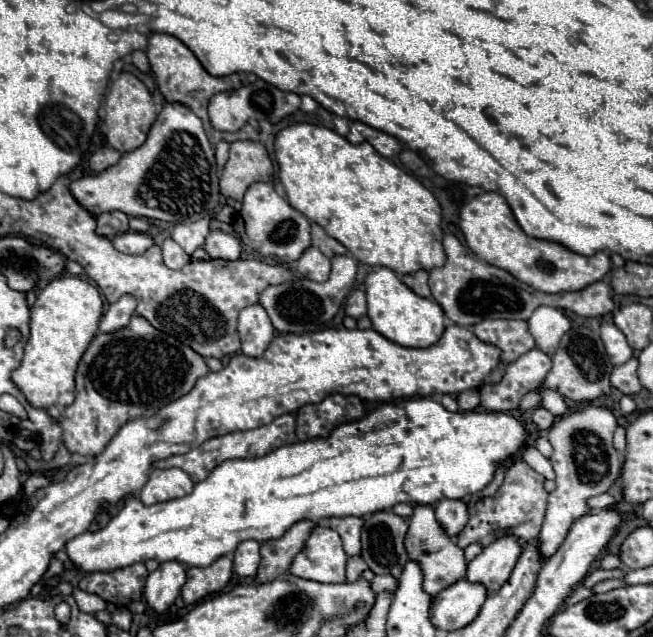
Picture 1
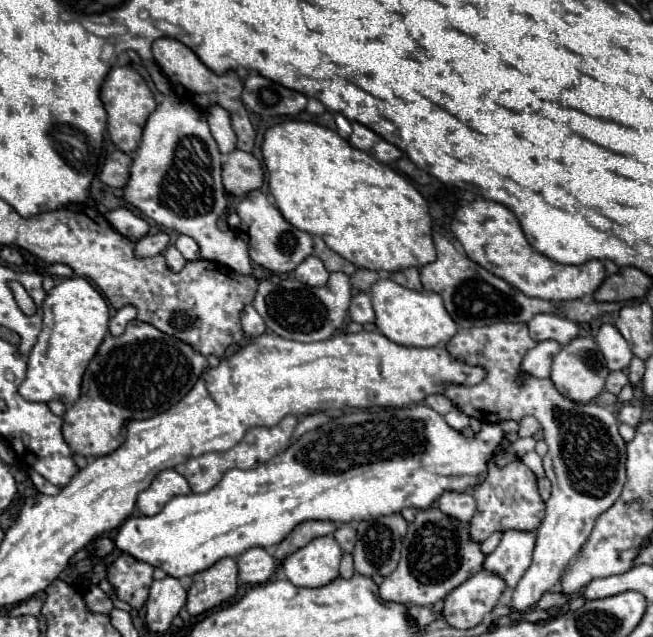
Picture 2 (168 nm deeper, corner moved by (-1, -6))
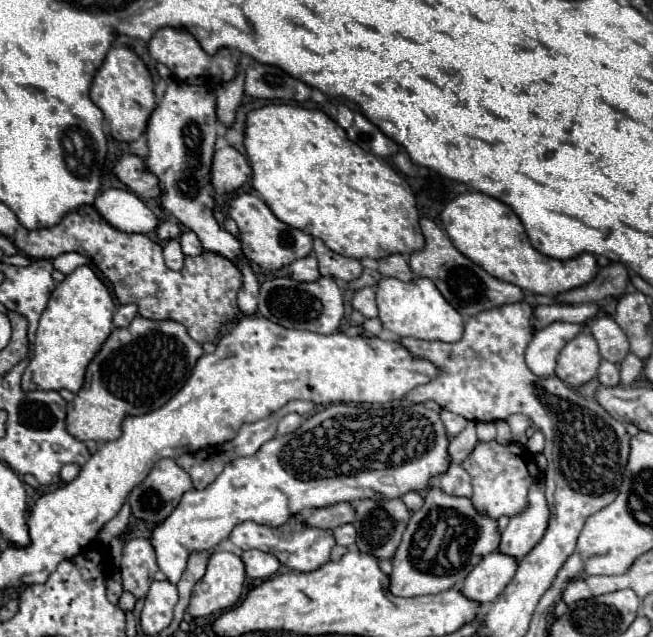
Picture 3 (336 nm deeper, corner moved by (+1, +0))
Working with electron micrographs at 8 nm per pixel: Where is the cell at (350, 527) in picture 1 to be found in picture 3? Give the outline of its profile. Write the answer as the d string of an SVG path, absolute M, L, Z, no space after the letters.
M351 523L337 527L333 533L335 533L335 541L337 541L337 545L345 545L345 547L349 547L349 549L355 547L357 533L355 533L355 527L353 527Z

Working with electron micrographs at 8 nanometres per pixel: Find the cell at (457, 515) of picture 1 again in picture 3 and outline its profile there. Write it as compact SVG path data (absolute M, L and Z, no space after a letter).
M451 467L447 473L443 473L439 477L439 487L447 493L447 495L455 495L455 497L471 497L471 479L465 473L465 469L459 467Z

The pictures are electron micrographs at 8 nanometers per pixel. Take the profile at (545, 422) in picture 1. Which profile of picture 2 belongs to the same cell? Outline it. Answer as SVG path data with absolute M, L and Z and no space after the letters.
M523 417L521 423L519 423L517 435L519 437L529 437L529 435L535 435L537 431L539 431L539 421L535 417Z

